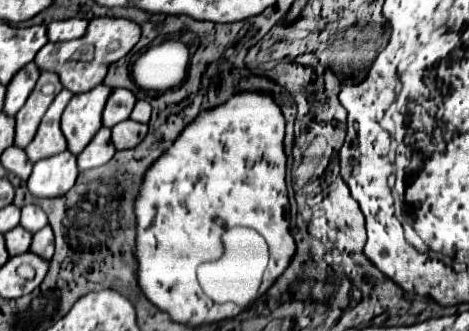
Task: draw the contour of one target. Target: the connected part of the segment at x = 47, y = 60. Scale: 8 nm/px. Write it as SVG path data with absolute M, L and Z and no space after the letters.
M110 16L94 18L90 22L84 38L70 40L70 42L54 42L54 44L48 42L38 52L38 58L34 58L34 62L40 66L40 70L56 72L66 90L80 94L80 92L88 92L94 86L102 84L102 80L106 78L106 72L108 72L108 66L114 64L116 60L124 58L138 44L140 36L142 36L142 28L140 28L140 24L136 24L132 20L110 18Z

